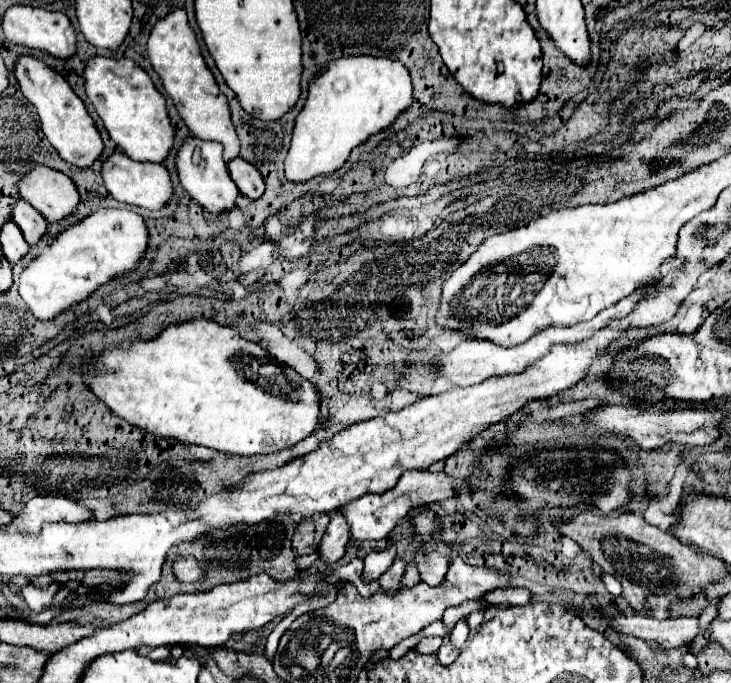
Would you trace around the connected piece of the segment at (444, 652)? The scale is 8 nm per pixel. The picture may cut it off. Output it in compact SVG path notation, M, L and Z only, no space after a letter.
M443 642L443 646L441 646L439 652L437 652L437 658L439 658L439 662L441 662L443 666L449 666L451 662L455 662L457 656L459 656L459 652L457 652L449 642Z

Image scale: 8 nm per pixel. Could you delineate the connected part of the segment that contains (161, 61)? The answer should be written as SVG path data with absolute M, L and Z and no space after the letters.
M175 8L155 22L147 40L147 54L153 70L159 74L165 92L171 96L175 108L179 110L185 126L203 140L217 140L223 146L225 162L239 156L239 138L229 114L227 96L219 90L213 72L203 62L195 32L187 24L187 14L183 8Z

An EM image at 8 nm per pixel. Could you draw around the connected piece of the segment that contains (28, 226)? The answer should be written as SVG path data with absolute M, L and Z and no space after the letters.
M17 198L13 206L13 222L21 228L29 244L35 244L47 232L45 218L33 206L29 206L29 202L23 198Z

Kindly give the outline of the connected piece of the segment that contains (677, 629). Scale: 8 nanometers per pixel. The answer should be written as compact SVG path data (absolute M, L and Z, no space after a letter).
M633 612L609 616L611 626L617 632L631 634L645 642L655 640L663 648L679 648L689 644L695 636L699 636L699 618L665 618L657 620L651 616L639 616Z

